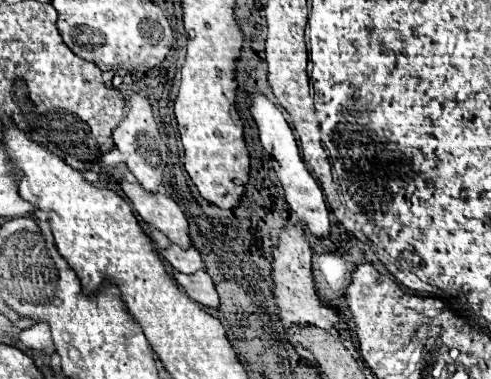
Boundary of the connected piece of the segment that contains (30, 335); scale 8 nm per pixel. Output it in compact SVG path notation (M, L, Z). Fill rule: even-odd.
M39 323L39 325L33 325L25 331L19 333L19 341L33 349L33 351L43 351L43 353L53 353L53 341L51 341L51 333L49 333L49 327Z

